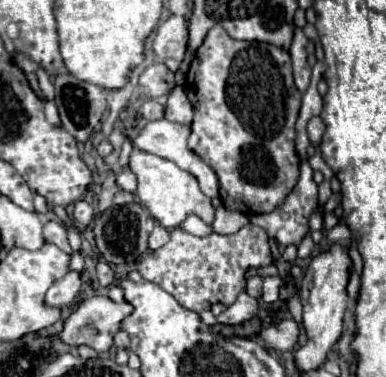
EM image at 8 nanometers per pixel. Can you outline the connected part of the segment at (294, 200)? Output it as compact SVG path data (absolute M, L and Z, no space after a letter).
M304 160L300 180L288 194L286 202L270 214L254 214L250 218L252 224L264 228L268 236L276 238L282 246L300 244L300 240L308 234L308 220L318 208L318 184L312 180L312 172L314 170Z

